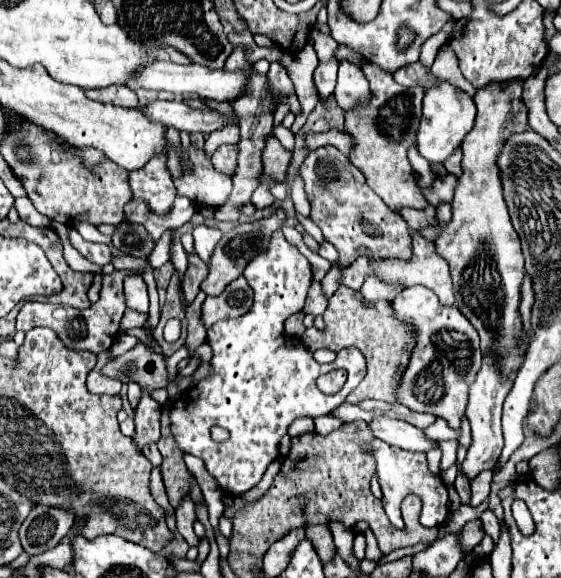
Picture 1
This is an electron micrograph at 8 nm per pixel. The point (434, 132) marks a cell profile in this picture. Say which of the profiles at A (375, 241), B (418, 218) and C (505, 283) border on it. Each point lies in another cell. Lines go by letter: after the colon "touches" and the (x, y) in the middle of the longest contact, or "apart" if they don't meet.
A: apart
B: apart
C: touches (473, 121)

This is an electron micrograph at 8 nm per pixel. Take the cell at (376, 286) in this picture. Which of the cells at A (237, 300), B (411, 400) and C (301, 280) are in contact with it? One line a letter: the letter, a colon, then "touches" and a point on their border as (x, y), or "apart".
A: apart
B: touches (397, 295)
C: apart

